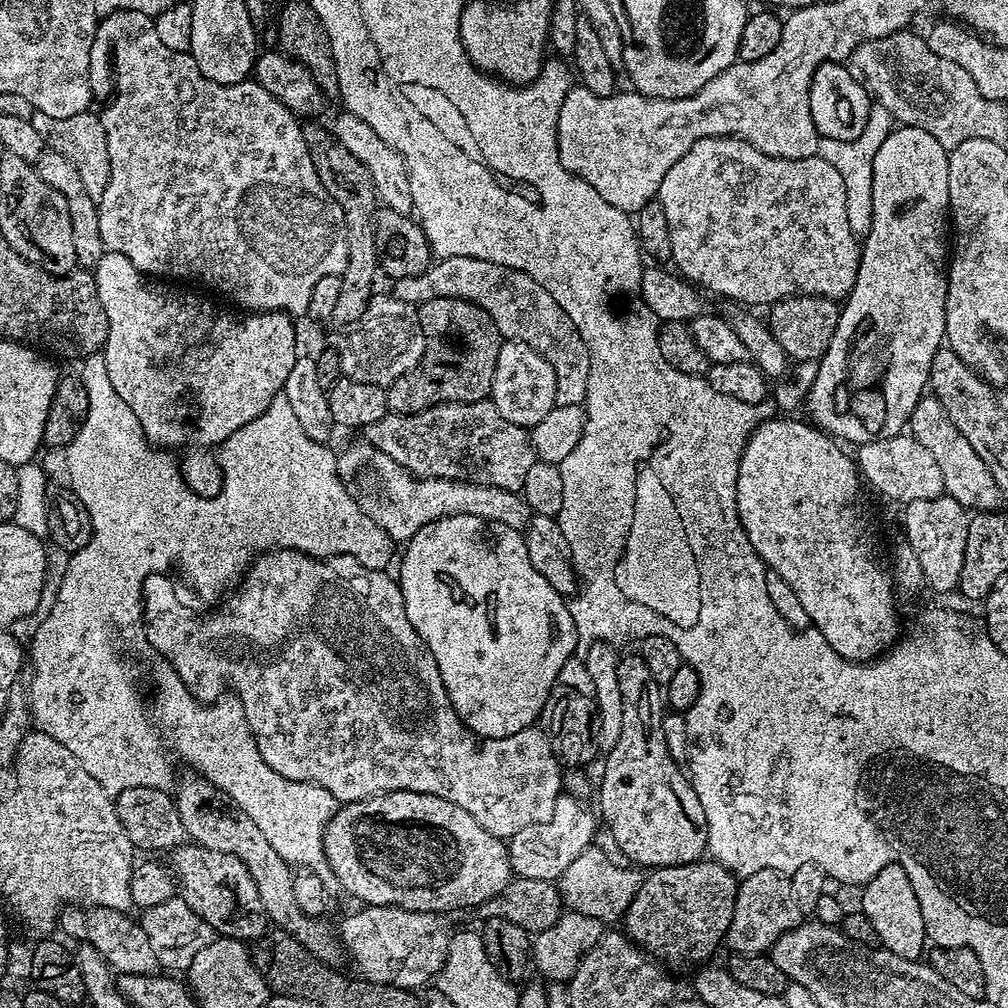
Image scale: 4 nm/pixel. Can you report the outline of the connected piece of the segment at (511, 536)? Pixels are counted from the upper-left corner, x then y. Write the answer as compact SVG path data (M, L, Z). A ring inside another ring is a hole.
M458 514L457 516L447 516L438 522L430 522L426 526L422 526L422 530L418 530L418 534L414 534L403 545L404 557L400 560L400 576L398 575L398 583L402 590L402 602L406 602L406 618L410 618L410 626L414 626L414 630L418 634L418 638L422 638L422 642L426 642L426 646L430 650L430 654L434 654L434 662L438 662L438 674L442 674L442 682L446 686L446 694L450 698L450 702L454 706L454 710L458 714L458 718L463 722L467 728L472 731L475 736L481 738L510 738L510 734L518 734L518 730L526 730L533 727L540 719L540 712L544 708L546 698L550 694L550 690L556 685L560 678L560 671L562 666L566 666L566 662L573 659L572 652L578 645L578 637L576 634L576 627L574 626L574 618L568 609L569 601L565 597L558 594L558 590L554 590L554 586L550 586L550 582L546 582L546 578L542 578L542 574L538 574L538 570L534 570L533 563L530 562L530 554L526 550L526 542L524 541L523 531L519 528L511 528L502 522L490 522L483 520L478 516L471 516L470 514Z

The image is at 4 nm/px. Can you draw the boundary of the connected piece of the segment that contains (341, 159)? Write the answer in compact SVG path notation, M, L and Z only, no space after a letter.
M308 122L302 128L306 150L310 150L310 158L314 162L314 170L318 170L318 178L326 190L330 190L330 198L342 206L342 218L346 222L346 250L348 261L346 270L341 274L342 290L334 309L335 323L351 326L362 318L366 306L371 302L374 289L372 283L378 276L378 246L376 245L376 209L378 201L374 190L374 178L370 178L370 170L336 141L335 136L320 122Z

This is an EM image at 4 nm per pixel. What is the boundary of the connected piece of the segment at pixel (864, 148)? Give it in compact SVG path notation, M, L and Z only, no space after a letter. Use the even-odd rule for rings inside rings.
M879 102L873 103L869 110L869 121L866 128L858 138L853 141L832 141L821 139L818 153L842 178L846 185L846 218L850 218L850 230L854 230L857 237L867 236L870 222L874 222L874 156L882 147L882 142L892 133L894 121L890 110Z

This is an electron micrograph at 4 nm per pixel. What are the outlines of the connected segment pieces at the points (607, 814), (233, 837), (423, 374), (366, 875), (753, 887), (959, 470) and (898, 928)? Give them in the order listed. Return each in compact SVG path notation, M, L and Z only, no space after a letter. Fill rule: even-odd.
M639 654L619 657L618 690L622 702L622 735L614 750L606 754L608 761L604 764L600 788L598 784L603 827L604 824L608 827L617 850L625 856L623 859L644 870L701 859L708 850L706 810L702 810L702 802L698 802L698 794L694 794L685 769L676 765L668 749L668 736L664 733L666 700L661 685L654 682Z
M188 774L175 785L174 799L178 818L182 818L184 835L193 844L200 844L210 850L222 850L222 854L234 854L250 870L254 882L258 886L258 895L262 898L262 906L266 910L269 921L279 931L290 934L314 958L318 958L324 964L335 965L336 959L342 956L342 945L337 933L327 924L327 919L319 916L307 916L298 906L298 898L294 898L294 875L293 865L286 863L282 854L266 842L266 834L258 830L254 818L246 814L238 805L225 796L220 788L215 788L210 781L205 780L199 774Z
M430 298L430 302L419 305L418 311L422 334L426 338L424 353L414 370L387 385L389 409L402 416L412 416L415 412L439 404L469 404L489 399L494 382L494 366L498 366L498 350L502 343L498 326L494 326L494 318L490 318L486 310L458 298Z
M381 792L379 796L370 796L367 800L350 800L341 803L324 831L324 853L328 859L330 870L334 870L336 884L344 887L350 895L364 906L386 906L401 908L411 912L456 912L459 908L479 909L490 898L502 894L506 886L514 878L512 863L508 857L507 843L501 837L490 834L462 810L462 806L454 806L454 802L446 802L446 798L438 798L438 794L422 794L421 792Z
M758 870L758 874L750 874L739 881L734 918L730 918L726 944L732 947L733 953L741 956L759 956L767 953L774 941L796 927L801 920L798 902L794 902L791 879L782 872Z
M925 394L920 397L910 421L910 432L918 442L922 442L922 446L926 446L926 450L930 450L930 454L934 454L934 462L938 462L942 469L947 495L953 496L963 508L976 512L991 512L1001 507L1002 497L990 470L986 470L986 462L974 454L974 446L962 438L954 422L950 422L942 402L938 402L935 396Z
M900 864L884 866L874 878L863 885L861 892L860 910L873 923L877 941L881 947L907 960L919 959L925 951L924 946L927 947L928 944L927 932L917 894L914 892L909 875L902 866Z

